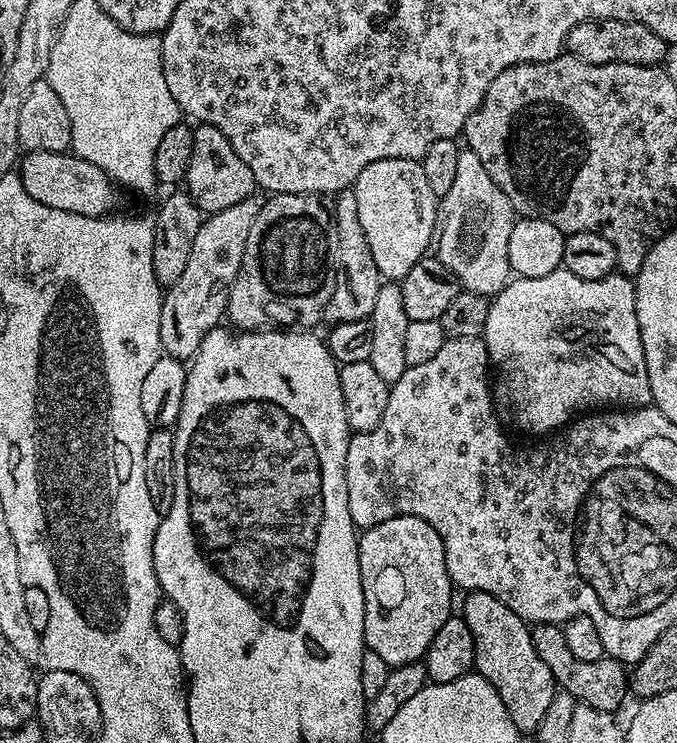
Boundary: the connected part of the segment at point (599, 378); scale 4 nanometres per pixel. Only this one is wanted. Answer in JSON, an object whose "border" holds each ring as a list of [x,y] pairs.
{"border":[[[561,266],[542,278],[509,279],[504,289],[491,297],[482,339],[491,367],[495,375],[500,375],[494,380],[497,409],[509,425],[512,423],[520,432],[533,432],[533,437],[551,434],[589,410],[609,406],[631,410],[652,404],[646,354],[638,330],[636,286],[623,274],[587,280]]]}

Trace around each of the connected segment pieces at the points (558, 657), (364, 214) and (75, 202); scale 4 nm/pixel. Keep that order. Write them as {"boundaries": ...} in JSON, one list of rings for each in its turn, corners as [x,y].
{"boundaries":[[[[546,624],[531,625],[534,650],[538,650],[538,658],[546,662],[553,670],[558,670],[558,684],[563,691],[569,692],[577,702],[586,706],[594,706],[594,710],[606,710],[619,713],[624,699],[630,696],[630,672],[619,660],[605,656],[598,662],[578,662],[564,645],[564,630],[560,626]]],[[[388,158],[372,162],[355,180],[352,191],[358,203],[358,219],[381,277],[398,282],[431,247],[435,237],[438,197],[427,181],[423,163]]],[[[29,152],[19,161],[19,172],[19,187],[24,188],[34,202],[42,202],[42,206],[83,216],[107,216],[117,211],[117,185],[102,169],[94,166],[94,162],[83,160],[81,156],[63,152]]]]}

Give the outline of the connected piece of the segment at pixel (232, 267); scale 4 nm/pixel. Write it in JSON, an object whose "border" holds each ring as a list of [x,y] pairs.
{"border":[[[253,194],[235,206],[201,219],[194,246],[190,246],[186,271],[178,282],[167,285],[164,292],[160,319],[163,355],[173,356],[175,360],[191,361],[202,346],[202,338],[206,338],[206,334],[210,334],[210,330],[214,330],[225,319],[230,286],[234,286],[234,278],[242,262],[242,250],[246,250],[246,238],[250,238],[250,226],[254,226],[254,218],[258,218],[258,210],[262,210],[264,201],[263,195]]]}

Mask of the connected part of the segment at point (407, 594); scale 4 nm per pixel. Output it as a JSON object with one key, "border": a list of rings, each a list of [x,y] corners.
{"border":[[[399,516],[373,528],[363,529],[358,536],[358,562],[364,595],[364,642],[367,651],[378,654],[389,666],[415,664],[434,642],[434,634],[453,615],[454,585],[446,570],[446,554],[438,530],[422,518]]]}

